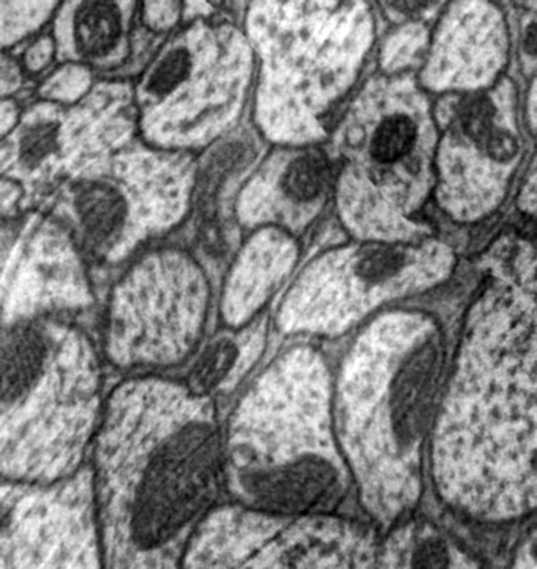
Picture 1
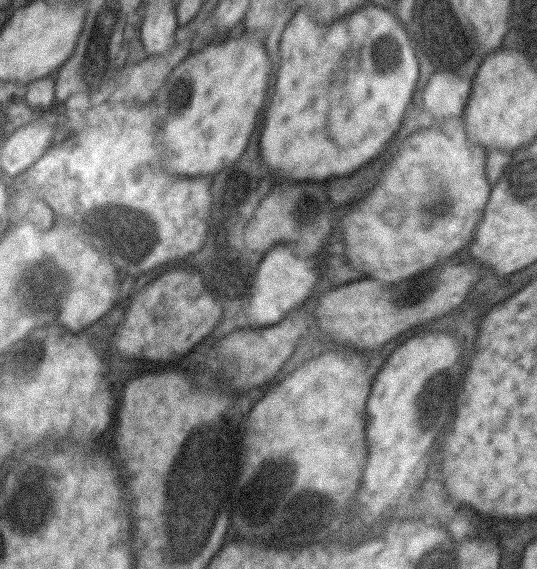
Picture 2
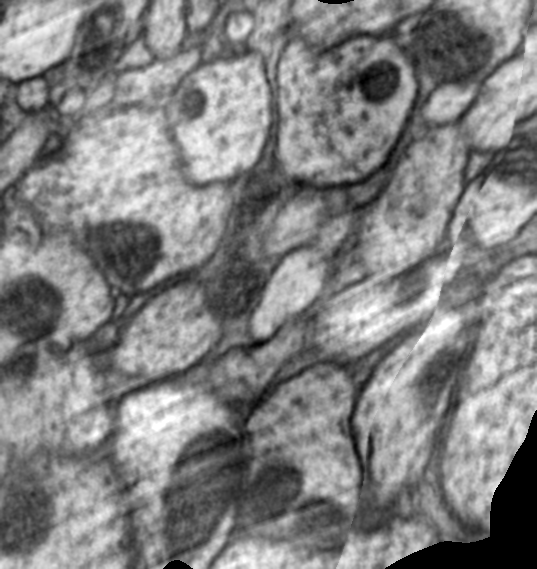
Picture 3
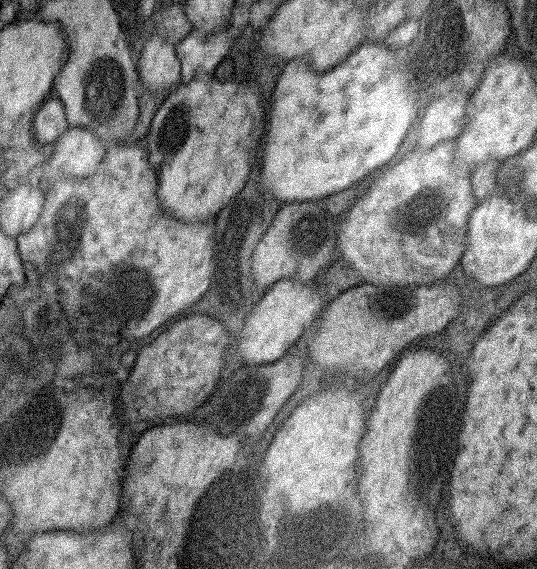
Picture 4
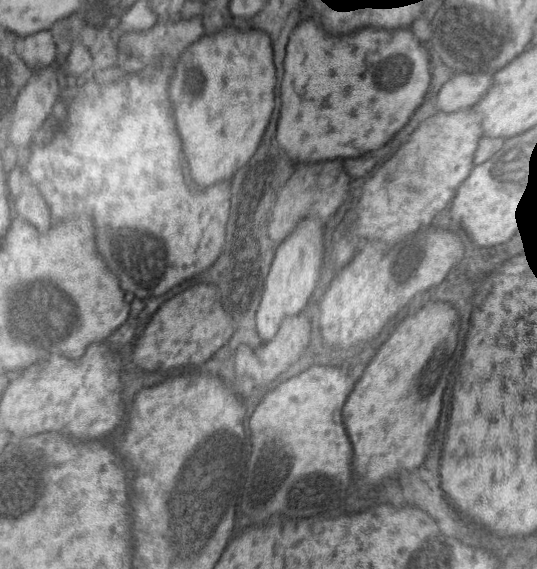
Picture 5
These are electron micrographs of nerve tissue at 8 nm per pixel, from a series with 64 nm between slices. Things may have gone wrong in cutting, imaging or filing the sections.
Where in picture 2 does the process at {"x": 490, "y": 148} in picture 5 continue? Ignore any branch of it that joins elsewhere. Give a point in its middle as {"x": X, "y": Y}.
{"x": 497, "y": 161}

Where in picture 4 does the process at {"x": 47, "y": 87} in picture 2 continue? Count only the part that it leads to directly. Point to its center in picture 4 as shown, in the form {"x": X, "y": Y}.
{"x": 50, "y": 121}

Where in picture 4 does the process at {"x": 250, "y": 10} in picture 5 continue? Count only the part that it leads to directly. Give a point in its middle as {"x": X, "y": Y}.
{"x": 199, "y": 52}

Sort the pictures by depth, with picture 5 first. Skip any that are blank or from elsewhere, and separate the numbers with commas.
5, 3, 2, 1, 4

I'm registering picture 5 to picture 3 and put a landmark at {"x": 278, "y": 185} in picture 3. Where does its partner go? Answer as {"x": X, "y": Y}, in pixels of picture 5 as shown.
{"x": 272, "y": 174}

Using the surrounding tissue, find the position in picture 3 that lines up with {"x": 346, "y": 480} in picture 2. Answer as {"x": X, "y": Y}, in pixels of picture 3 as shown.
{"x": 347, "y": 494}

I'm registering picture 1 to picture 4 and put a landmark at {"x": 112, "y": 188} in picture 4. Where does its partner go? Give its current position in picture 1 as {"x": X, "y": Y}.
{"x": 87, "y": 117}

